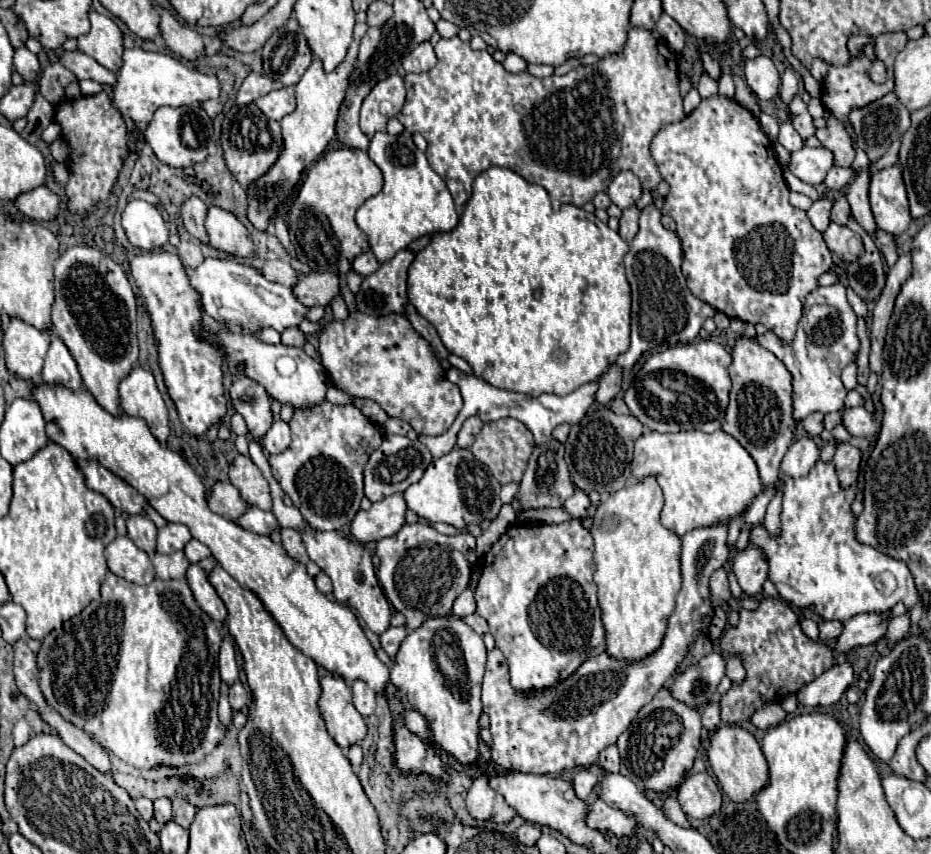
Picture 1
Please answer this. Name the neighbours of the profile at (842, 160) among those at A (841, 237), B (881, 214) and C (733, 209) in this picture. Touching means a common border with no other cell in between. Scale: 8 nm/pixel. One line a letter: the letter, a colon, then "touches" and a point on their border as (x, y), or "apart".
A: apart
B: apart
C: apart

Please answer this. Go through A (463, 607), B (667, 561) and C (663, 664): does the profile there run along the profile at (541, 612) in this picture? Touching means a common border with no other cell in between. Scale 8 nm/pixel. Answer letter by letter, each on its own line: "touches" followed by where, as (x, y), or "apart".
A: touches (474, 601)
B: touches (597, 589)
C: touches (543, 689)

